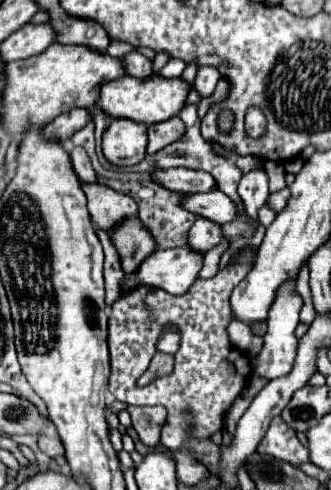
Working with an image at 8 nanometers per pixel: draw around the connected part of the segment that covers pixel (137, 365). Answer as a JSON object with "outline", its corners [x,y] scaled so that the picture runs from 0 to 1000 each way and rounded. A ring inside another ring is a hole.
{"outline":[[[740,506],[710,543],[680,543],[631,571],[595,567],[571,596],[547,604],[517,604],[492,592],[414,588],[402,596],[366,600],[366,608],[335,624],[323,690],[335,727],[329,796],[360,820],[378,824],[498,829],[511,849],[492,869],[486,906],[511,918],[535,918],[553,894],[571,894],[571,869],[583,873],[577,890],[637,894],[637,886],[674,869],[674,845],[692,841],[710,812],[728,804],[746,767],[758,763],[746,727],[704,710],[680,669],[704,653],[692,633],[698,592],[746,563],[764,531],[770,518]],[[498,661],[529,661],[547,678],[547,710],[529,722],[529,755],[511,767],[444,784],[438,792],[414,792],[414,771],[450,751],[450,739],[474,718],[474,690],[486,686]]]}

